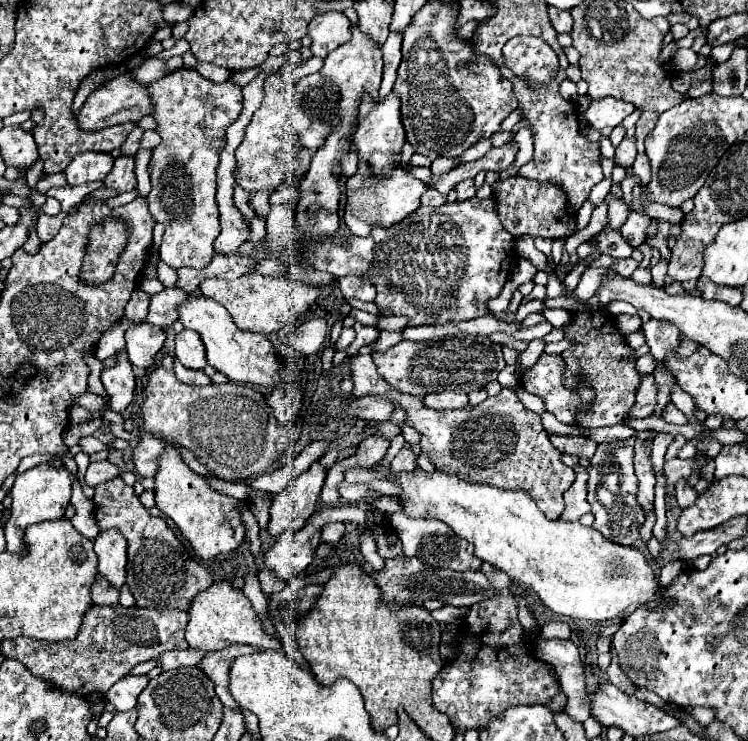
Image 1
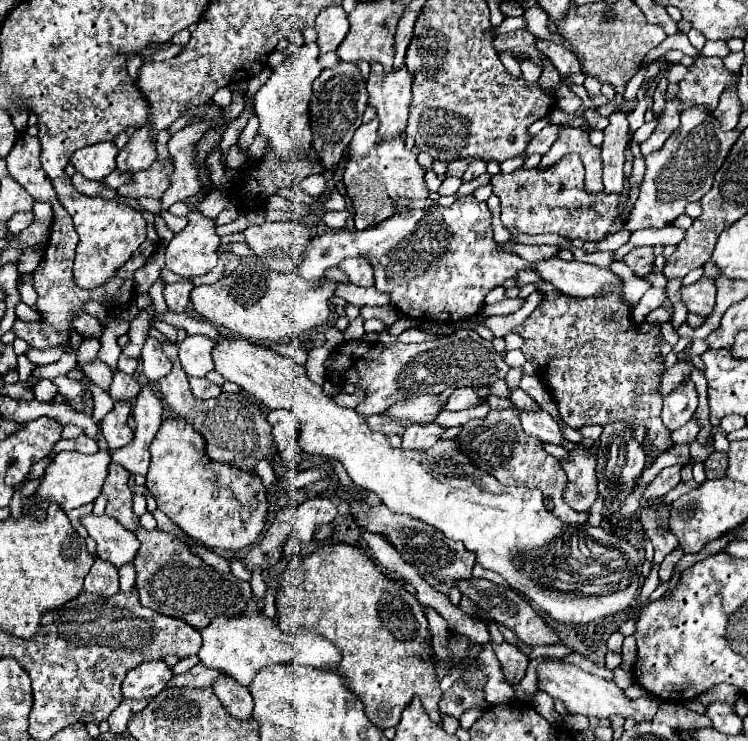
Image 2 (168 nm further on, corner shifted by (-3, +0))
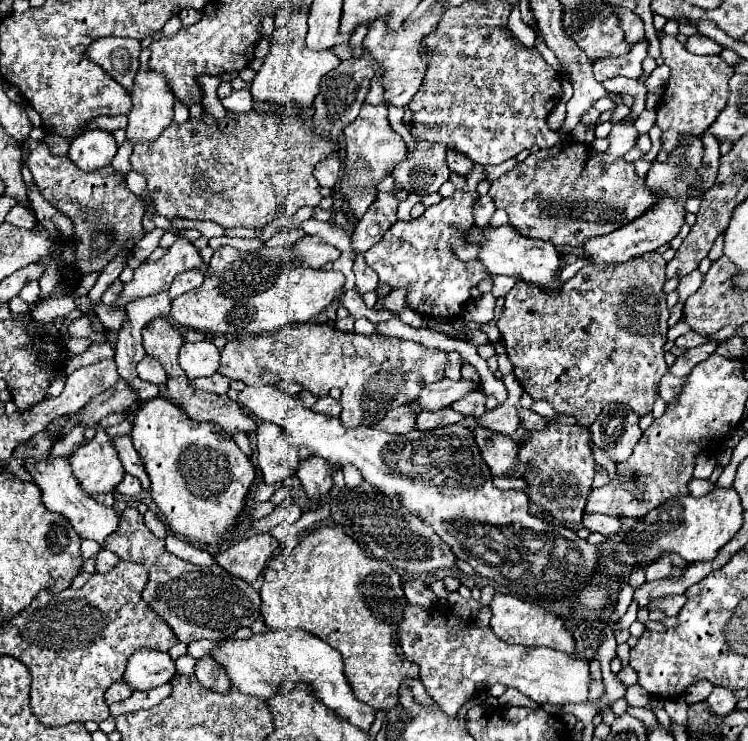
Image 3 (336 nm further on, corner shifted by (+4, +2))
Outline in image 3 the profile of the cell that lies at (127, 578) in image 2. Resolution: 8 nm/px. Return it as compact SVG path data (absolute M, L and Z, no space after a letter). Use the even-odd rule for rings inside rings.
M99 549L99 553L95 555L95 571L97 573L105 573L109 571L109 567L113 567L113 563L117 563L117 555L113 555L111 551L105 551L105 549Z

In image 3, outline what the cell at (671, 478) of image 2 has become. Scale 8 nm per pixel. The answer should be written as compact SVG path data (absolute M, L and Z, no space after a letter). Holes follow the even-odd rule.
M585 515L583 517L583 527L589 529L591 533L601 533L601 535L611 535L617 533L617 529L621 527L621 519L619 517L607 517L607 515Z

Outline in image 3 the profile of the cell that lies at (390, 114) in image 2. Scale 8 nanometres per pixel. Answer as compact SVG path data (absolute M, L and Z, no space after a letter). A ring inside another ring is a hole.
M435 3L423 17L415 19L411 25L403 25L397 31L387 27L385 19L377 19L371 23L367 37L363 39L363 47L365 51L373 53L373 57L377 59L377 63L385 69L383 75L383 87L385 87L385 103L391 103L395 107L409 107L409 101L413 97L413 93L417 93L417 89L421 87L421 81L425 77L425 69L427 69L427 61L423 59L421 51L423 51L423 39L433 33L437 29L437 23L441 21L445 13L443 3Z

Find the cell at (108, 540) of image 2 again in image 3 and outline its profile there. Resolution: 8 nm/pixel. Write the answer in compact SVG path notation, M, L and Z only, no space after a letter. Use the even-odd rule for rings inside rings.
M45 455L43 459L35 461L35 459L31 459L31 457L25 457L23 467L25 467L25 471L31 475L31 479L39 485L43 505L49 507L49 511L53 511L53 513L65 515L65 517L71 521L71 525L75 527L75 531L77 531L83 539L93 539L93 541L97 541L99 545L103 545L105 539L117 529L117 525L119 525L119 513L117 513L113 507L105 507L105 505L97 503L91 495L87 495L87 493L81 489L77 477L75 477L73 471L71 471L69 459Z

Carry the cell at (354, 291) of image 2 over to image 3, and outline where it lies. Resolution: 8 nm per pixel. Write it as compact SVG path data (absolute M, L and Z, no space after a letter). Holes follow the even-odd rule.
M401 287L401 289L395 289L393 293L389 293L387 297L383 297L381 299L381 303L383 303L383 307L387 307L387 309L393 309L393 311L405 311L405 309L409 309L409 305L407 305L407 289L405 287Z

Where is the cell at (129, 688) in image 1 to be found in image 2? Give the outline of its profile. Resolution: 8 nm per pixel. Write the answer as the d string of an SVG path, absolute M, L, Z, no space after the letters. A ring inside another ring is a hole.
M150 661L138 665L130 669L126 679L122 681L122 697L150 701L156 693L160 693L166 687L170 679L172 671L164 665L164 661Z

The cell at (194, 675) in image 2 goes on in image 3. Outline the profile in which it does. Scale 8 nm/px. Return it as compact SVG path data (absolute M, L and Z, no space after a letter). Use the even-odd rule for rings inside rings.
M165 683L165 685L157 687L157 689L151 689L151 691L135 691L131 695L131 699L113 703L109 707L109 713L111 713L111 717L117 717L121 713L129 713L129 711L137 711L137 709L149 709L149 707L157 705L165 697L169 697L169 683Z

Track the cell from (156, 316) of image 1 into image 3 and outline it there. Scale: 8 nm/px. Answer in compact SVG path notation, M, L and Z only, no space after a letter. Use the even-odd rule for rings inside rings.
M195 269L195 271L183 271L181 275L175 277L173 285L169 287L169 297L175 299L175 297L179 297L179 295L183 295L187 291L193 291L193 289L201 287L203 279L205 279L205 273L199 271L199 269Z

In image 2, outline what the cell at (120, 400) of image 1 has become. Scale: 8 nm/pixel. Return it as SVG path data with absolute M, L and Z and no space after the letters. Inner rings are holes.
M120 399L120 401L114 401L112 411L102 419L100 431L108 441L110 449L124 447L128 441L132 441L134 431L126 425L126 419L130 413L132 413L132 401Z

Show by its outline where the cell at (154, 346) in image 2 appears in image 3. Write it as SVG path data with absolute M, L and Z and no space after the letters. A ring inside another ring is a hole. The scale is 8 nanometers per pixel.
M149 355L137 365L137 375L139 375L141 381L147 381L147 383L153 383L153 385L167 383L165 369L161 367L161 363L157 359L153 359Z

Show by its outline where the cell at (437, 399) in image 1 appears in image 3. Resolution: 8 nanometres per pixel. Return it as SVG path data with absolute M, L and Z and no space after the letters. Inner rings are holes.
M473 391L469 395L465 395L465 399L459 399L459 403L453 403L453 409L459 411L461 415L483 415L485 413L485 395L483 391Z

